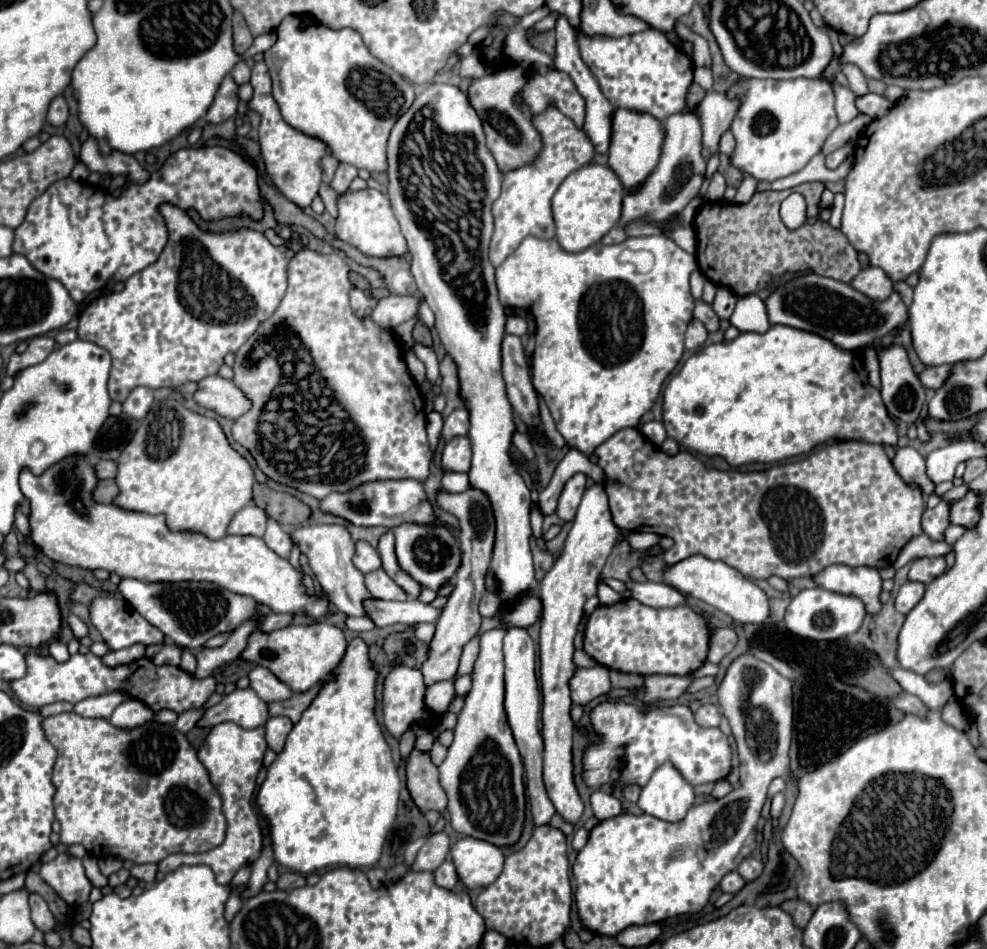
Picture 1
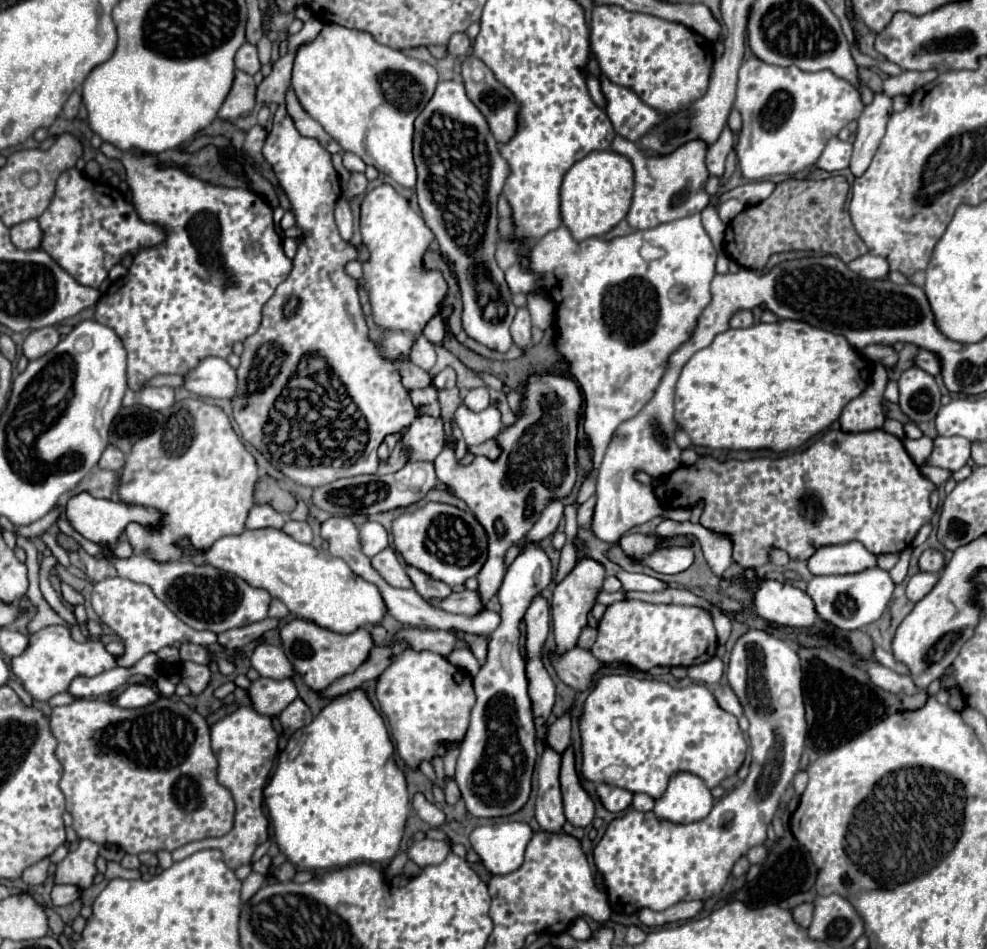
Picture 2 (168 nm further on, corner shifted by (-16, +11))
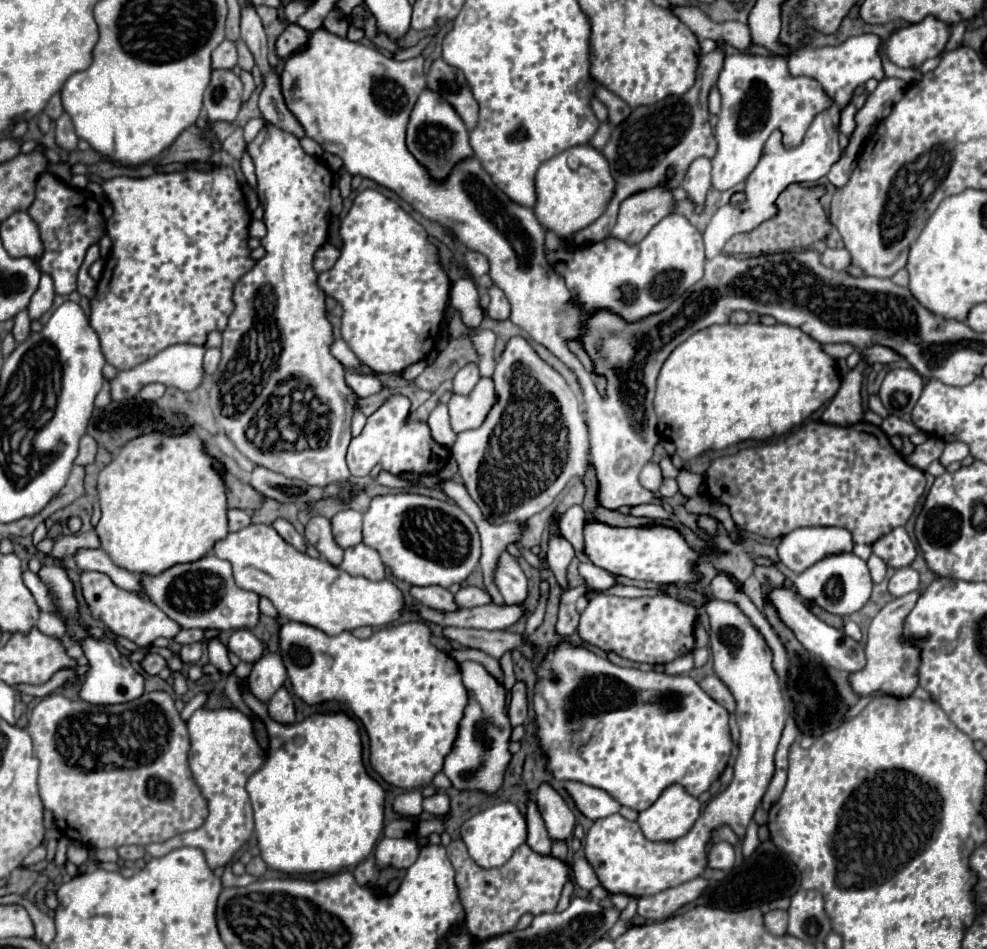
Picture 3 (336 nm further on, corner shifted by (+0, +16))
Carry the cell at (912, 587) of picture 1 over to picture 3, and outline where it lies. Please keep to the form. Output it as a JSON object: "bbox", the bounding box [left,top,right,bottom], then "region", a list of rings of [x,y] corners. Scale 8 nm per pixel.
{"bbox":[888,566,920,596],"region":[[[910,566],[906,568],[898,568],[894,572],[894,576],[888,582],[888,590],[892,596],[904,596],[910,592],[918,592],[920,590],[920,580],[918,580],[918,572]]]}

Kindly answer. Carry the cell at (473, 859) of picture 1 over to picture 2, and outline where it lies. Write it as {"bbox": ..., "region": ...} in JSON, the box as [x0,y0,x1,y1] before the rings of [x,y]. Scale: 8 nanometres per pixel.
{"bbox":[470,823,532,875],"region":[[[492,823],[480,825],[470,833],[472,849],[492,875],[516,871],[524,861],[524,849],[532,839],[526,823]]]}

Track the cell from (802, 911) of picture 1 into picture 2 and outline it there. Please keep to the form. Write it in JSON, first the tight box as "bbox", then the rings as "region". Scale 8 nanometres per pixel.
{"bbox":[792,903,814,927],"region":[[[800,903],[798,907],[792,909],[792,915],[794,915],[796,923],[800,923],[802,927],[808,927],[812,923],[812,913],[814,913],[814,905],[812,903]]]}

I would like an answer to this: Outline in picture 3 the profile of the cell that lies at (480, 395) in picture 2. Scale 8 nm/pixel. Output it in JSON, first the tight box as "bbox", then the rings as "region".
{"bbox":[454,362,480,394],"region":[[[470,362],[470,364],[462,366],[462,368],[458,370],[458,374],[454,376],[454,392],[456,392],[456,394],[468,394],[468,392],[472,392],[472,388],[476,386],[478,380],[480,380],[478,364]]]}

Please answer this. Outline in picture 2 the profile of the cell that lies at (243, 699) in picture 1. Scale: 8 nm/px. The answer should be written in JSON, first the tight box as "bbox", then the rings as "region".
{"bbox":[248,677,298,717],"region":[[[260,677],[252,681],[248,689],[248,699],[252,703],[252,709],[268,717],[278,717],[296,697],[298,691],[290,679],[274,681],[274,679]]]}

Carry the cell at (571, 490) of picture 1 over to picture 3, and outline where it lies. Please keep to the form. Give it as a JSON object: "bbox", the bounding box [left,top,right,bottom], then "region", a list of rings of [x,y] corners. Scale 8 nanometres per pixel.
{"bbox":[560,506,586,558],"region":[[[572,506],[560,520],[560,536],[566,538],[576,554],[580,554],[582,558],[582,526],[584,526],[584,520],[586,520],[586,514],[582,510],[582,506]]]}

